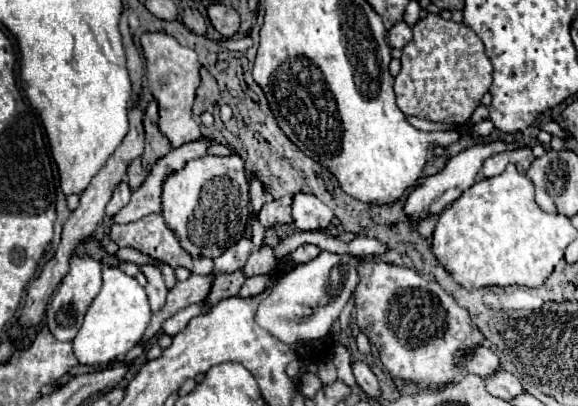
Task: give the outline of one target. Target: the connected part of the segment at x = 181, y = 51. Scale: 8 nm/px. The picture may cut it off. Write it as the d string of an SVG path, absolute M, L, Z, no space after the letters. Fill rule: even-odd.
M162 32L142 34L142 52L146 58L148 88L150 88L152 96L156 98L158 110L160 110L160 120L158 120L160 132L170 140L172 148L198 140L202 136L202 132L200 132L200 126L192 118L194 92L200 84L200 74L198 74L200 64L196 60L196 52L180 46L176 42L176 38L162 34Z

